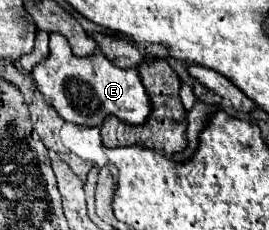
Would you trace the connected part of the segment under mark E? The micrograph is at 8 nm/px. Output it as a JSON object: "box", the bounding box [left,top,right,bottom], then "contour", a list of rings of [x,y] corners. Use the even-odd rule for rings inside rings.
{"box":[31,33,149,127],"contour":[[[59,33],[49,35],[49,55],[33,67],[31,79],[57,115],[69,123],[99,127],[107,115],[115,115],[129,125],[141,125],[149,115],[149,97],[137,69],[115,67],[103,53],[77,57]]]}

